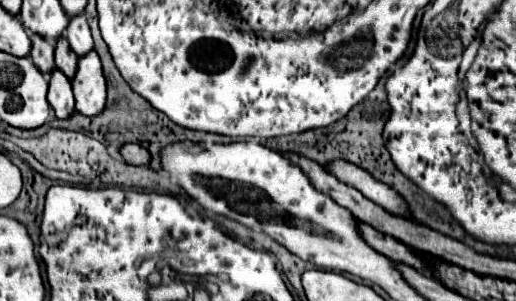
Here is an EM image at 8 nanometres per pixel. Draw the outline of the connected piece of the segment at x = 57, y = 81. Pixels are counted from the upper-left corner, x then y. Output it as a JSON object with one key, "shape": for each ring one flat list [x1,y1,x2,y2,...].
{"shape":[[54,71,50,75,50,89,48,89,48,103,54,109,54,115,58,119,68,119,74,109,74,95,72,95,72,85,68,77,62,71]]}

